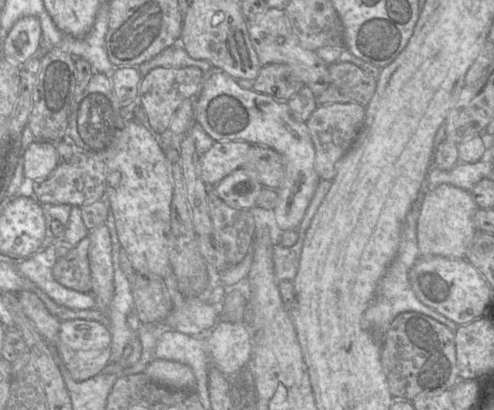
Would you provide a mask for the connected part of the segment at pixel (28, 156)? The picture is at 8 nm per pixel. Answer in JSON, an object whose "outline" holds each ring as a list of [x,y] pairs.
{"outline":[[[33,141],[23,154],[24,177],[33,181],[44,179],[59,163],[55,143]]]}

